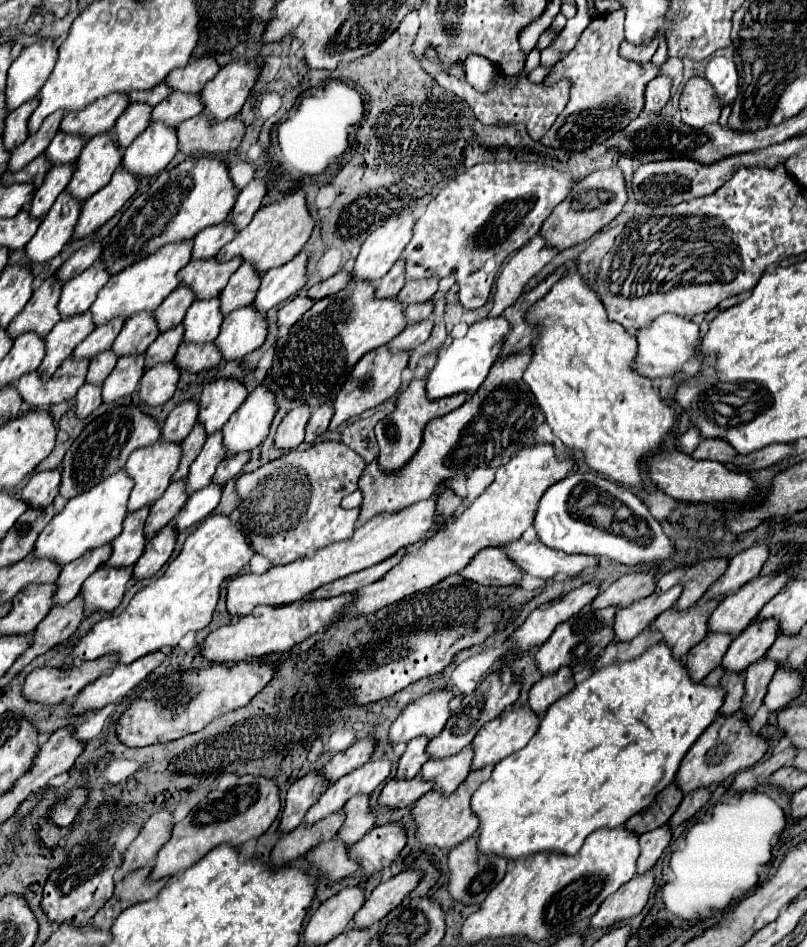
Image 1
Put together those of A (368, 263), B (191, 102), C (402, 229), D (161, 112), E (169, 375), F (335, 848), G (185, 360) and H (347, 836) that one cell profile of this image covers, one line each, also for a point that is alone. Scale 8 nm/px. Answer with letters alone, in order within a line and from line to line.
A C
B D
E
F
G
H

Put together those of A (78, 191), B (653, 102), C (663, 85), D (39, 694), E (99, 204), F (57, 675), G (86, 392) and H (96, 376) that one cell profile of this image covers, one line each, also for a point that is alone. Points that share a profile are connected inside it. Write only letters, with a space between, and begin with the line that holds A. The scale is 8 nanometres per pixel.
A
B C
D F
E
G
H

